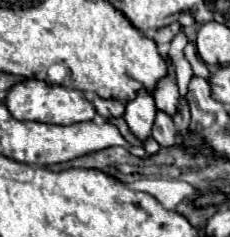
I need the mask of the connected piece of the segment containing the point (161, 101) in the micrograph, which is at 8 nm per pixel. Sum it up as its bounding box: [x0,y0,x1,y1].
[153,55,179,115]

